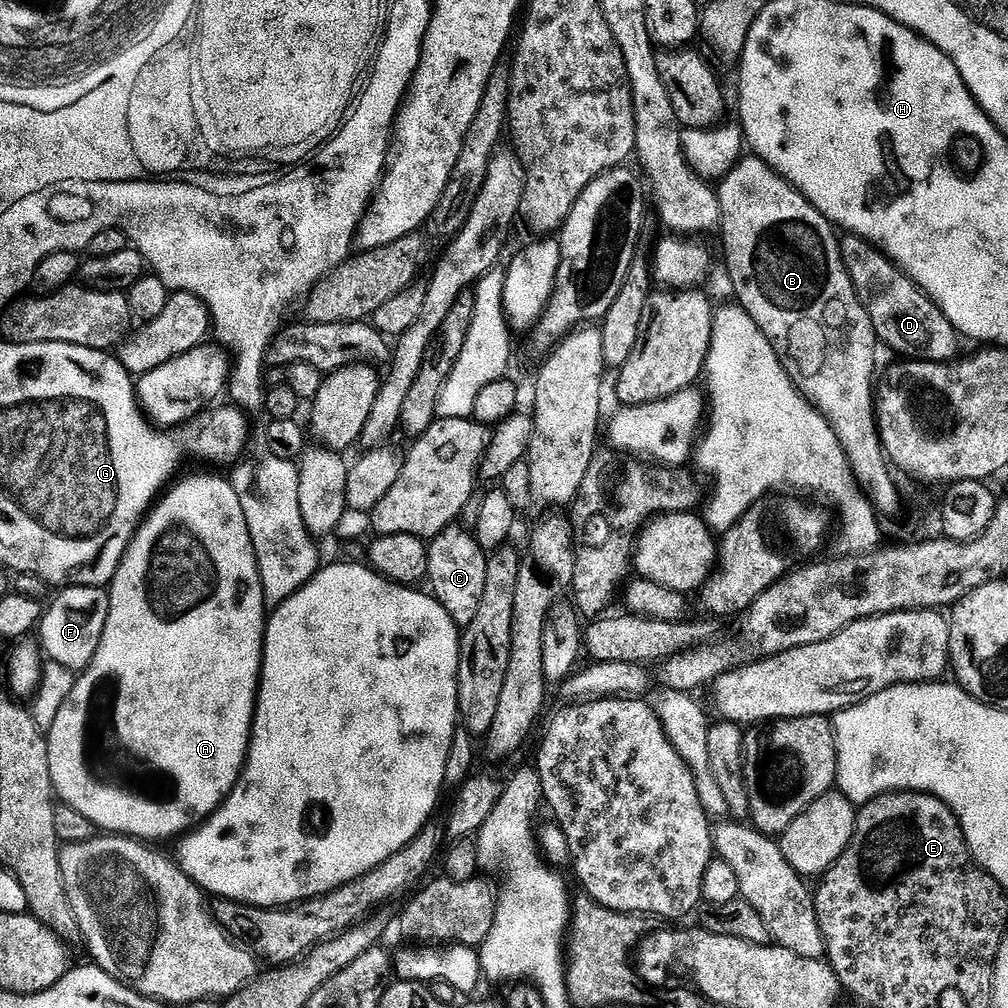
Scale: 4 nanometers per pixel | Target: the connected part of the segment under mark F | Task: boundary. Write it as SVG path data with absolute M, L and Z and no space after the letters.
M67 587L55 593L56 601L47 605L38 625L38 640L48 660L58 662L77 674L90 666L102 634L106 630L106 618L110 610L108 588Z

